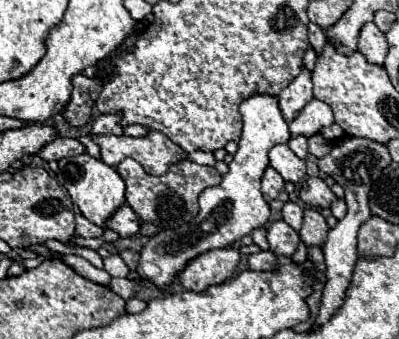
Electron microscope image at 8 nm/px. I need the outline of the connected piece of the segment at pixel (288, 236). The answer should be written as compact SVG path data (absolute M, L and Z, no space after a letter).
M278 220L278 222L270 224L270 228L268 228L268 242L270 242L270 250L274 254L292 256L300 244L300 236L284 220Z

